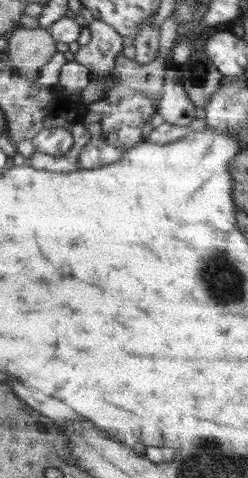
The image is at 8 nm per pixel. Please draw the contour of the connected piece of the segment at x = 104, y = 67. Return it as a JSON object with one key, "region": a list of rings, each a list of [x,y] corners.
{"region":[[[95,18],[89,29],[92,37],[90,43],[74,54],[74,61],[93,72],[92,82],[80,93],[81,101],[87,107],[103,96],[106,79],[115,70],[116,59],[124,52],[124,37],[108,23]]]}

